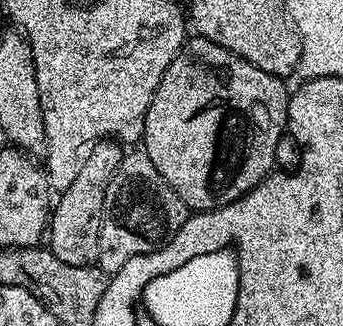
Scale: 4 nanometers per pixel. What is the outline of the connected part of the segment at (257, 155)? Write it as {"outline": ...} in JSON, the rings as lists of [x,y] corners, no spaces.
{"outline":[[[201,37],[187,38],[186,44],[178,50],[172,65],[168,65],[160,85],[152,93],[152,105],[148,105],[148,113],[144,121],[144,133],[140,143],[146,152],[146,156],[152,161],[152,165],[156,165],[156,173],[160,173],[160,177],[164,177],[164,181],[168,181],[170,188],[178,194],[180,201],[186,203],[191,212],[220,209],[224,205],[244,197],[253,187],[263,183],[267,175],[275,170],[274,154],[278,151],[278,142],[281,141],[282,134],[285,136],[288,131],[286,122],[288,90],[286,91],[286,87],[282,83],[285,82],[279,76],[264,73],[264,69],[252,65],[247,59],[242,59],[236,53],[232,53],[228,49]]]}

